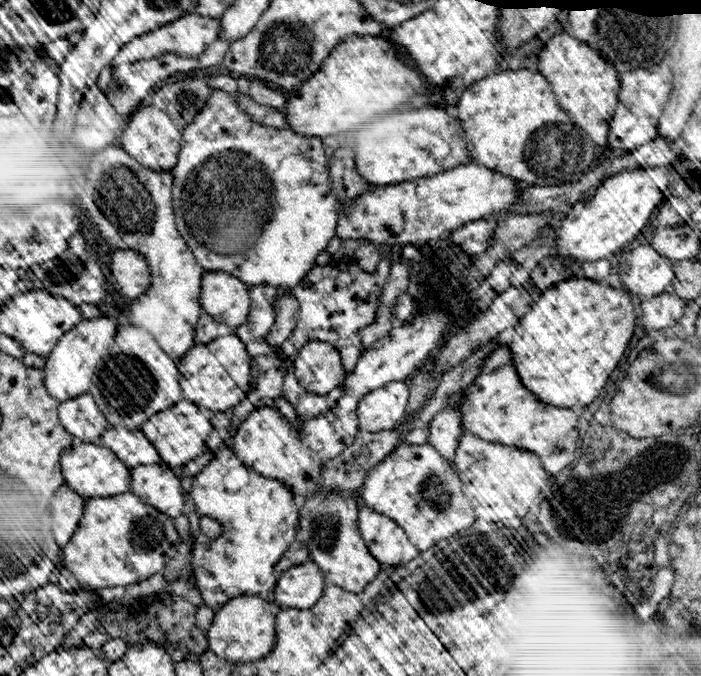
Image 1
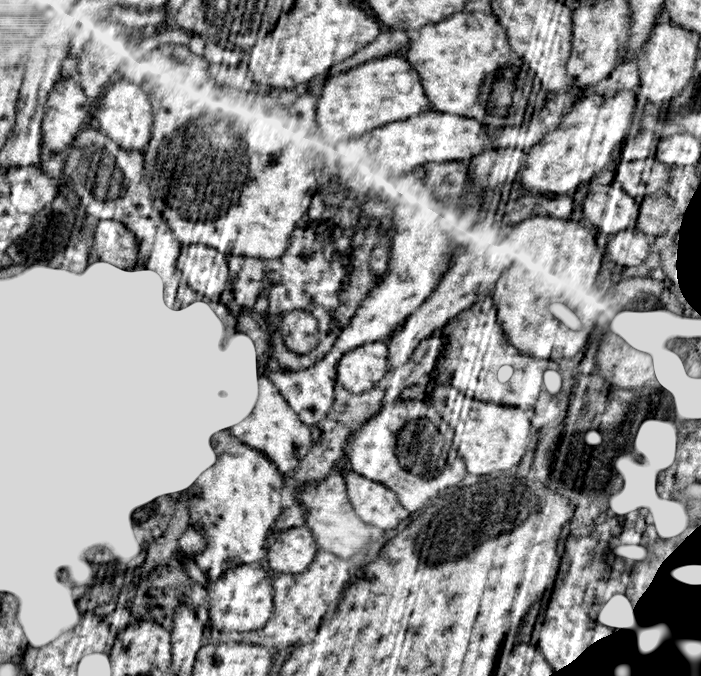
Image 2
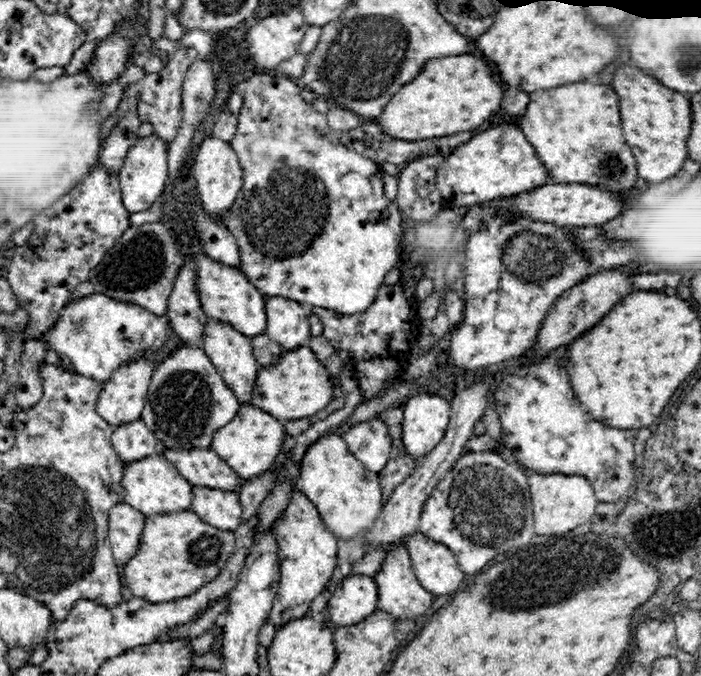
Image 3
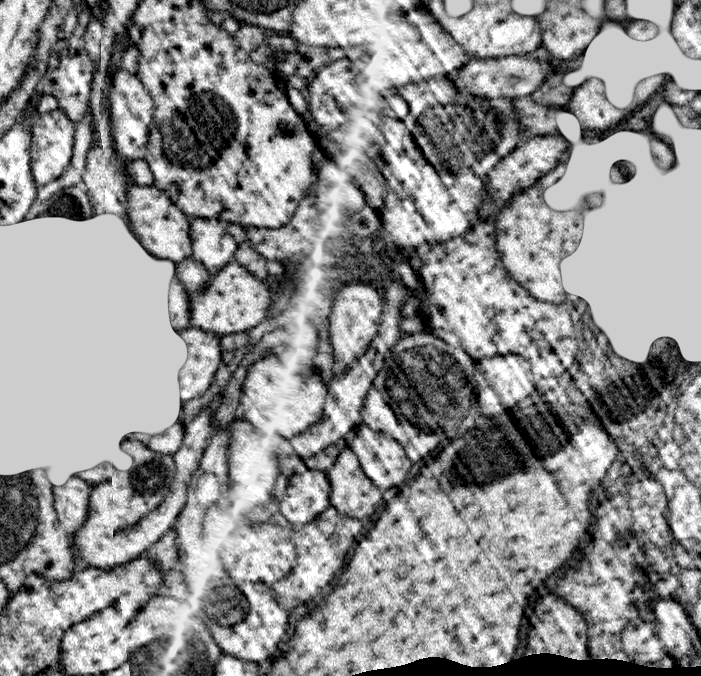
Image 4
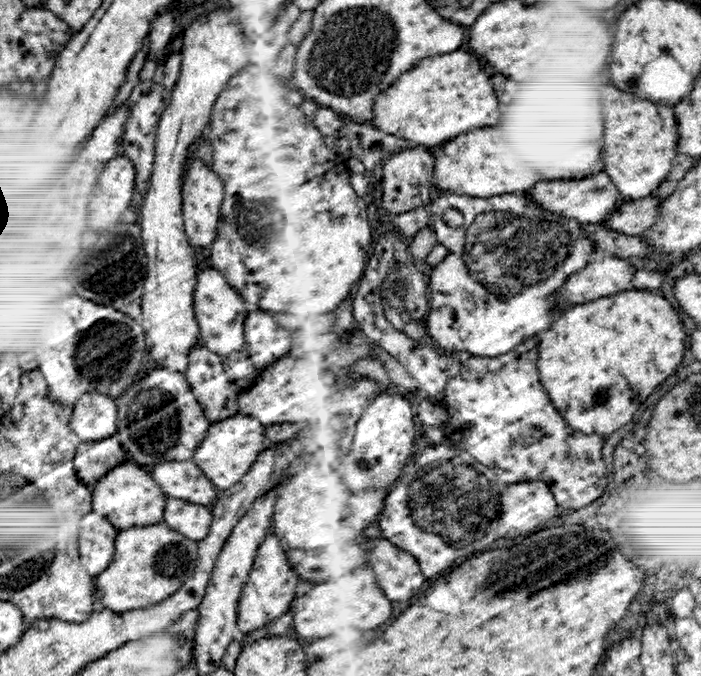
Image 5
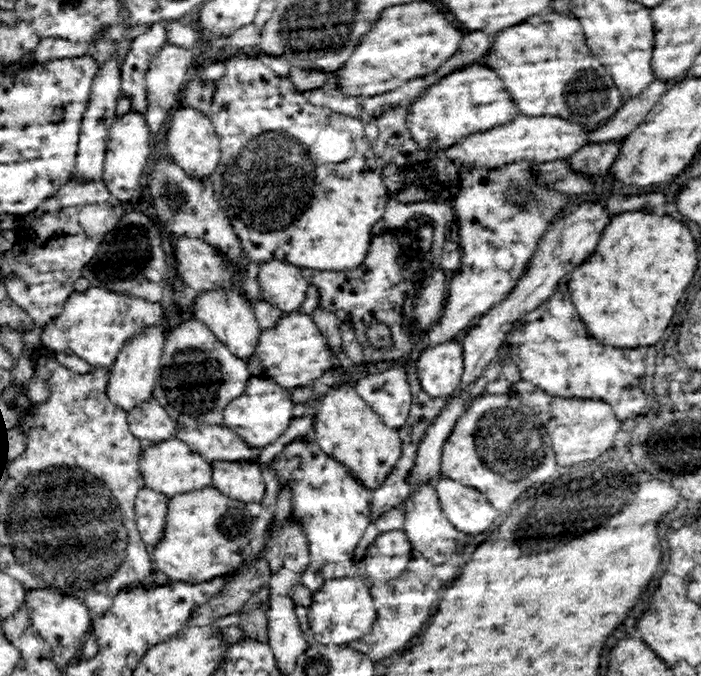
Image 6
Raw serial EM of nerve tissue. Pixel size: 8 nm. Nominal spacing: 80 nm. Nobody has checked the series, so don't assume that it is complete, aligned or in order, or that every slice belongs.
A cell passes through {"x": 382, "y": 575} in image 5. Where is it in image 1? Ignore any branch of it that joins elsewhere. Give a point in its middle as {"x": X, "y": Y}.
{"x": 385, "y": 540}

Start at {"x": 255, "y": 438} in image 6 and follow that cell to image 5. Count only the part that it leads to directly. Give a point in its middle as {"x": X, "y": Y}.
{"x": 231, "y": 446}

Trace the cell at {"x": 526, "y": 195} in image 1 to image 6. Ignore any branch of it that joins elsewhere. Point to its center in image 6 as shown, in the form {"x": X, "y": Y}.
{"x": 629, "y": 117}

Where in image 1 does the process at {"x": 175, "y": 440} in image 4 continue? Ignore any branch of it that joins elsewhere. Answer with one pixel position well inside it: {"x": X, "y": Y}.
{"x": 158, "y": 485}

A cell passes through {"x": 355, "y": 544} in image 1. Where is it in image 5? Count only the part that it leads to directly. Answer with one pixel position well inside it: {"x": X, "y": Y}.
{"x": 361, "y": 602}

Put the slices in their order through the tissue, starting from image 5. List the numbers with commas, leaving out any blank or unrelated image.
5, 4, 3, 6, 2, 1

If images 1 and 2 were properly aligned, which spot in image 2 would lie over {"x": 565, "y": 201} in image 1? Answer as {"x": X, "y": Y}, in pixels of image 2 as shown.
{"x": 520, "y": 143}

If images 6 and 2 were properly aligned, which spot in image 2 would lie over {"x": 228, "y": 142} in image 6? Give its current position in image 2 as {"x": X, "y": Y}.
{"x": 163, "y": 127}

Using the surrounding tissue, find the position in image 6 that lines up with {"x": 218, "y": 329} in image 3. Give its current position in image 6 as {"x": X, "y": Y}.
{"x": 218, "y": 305}

